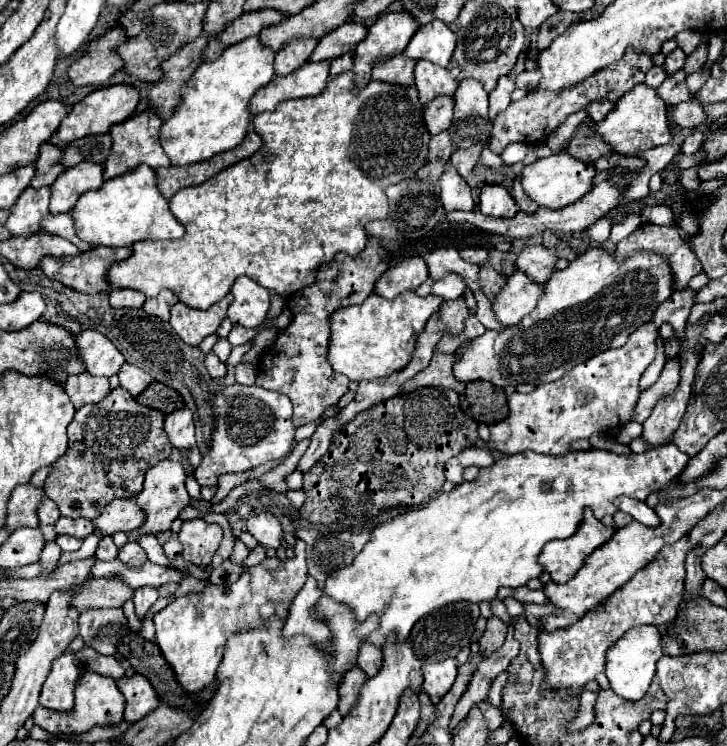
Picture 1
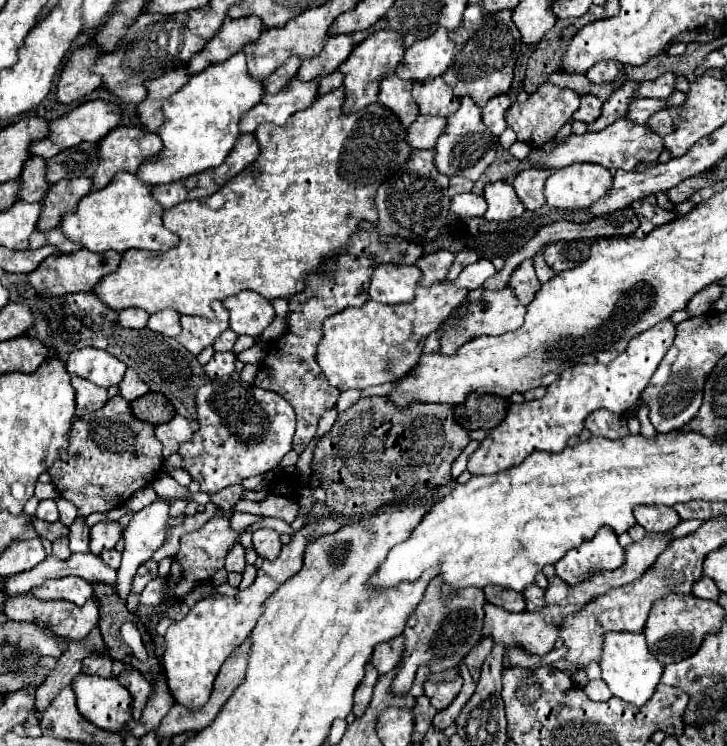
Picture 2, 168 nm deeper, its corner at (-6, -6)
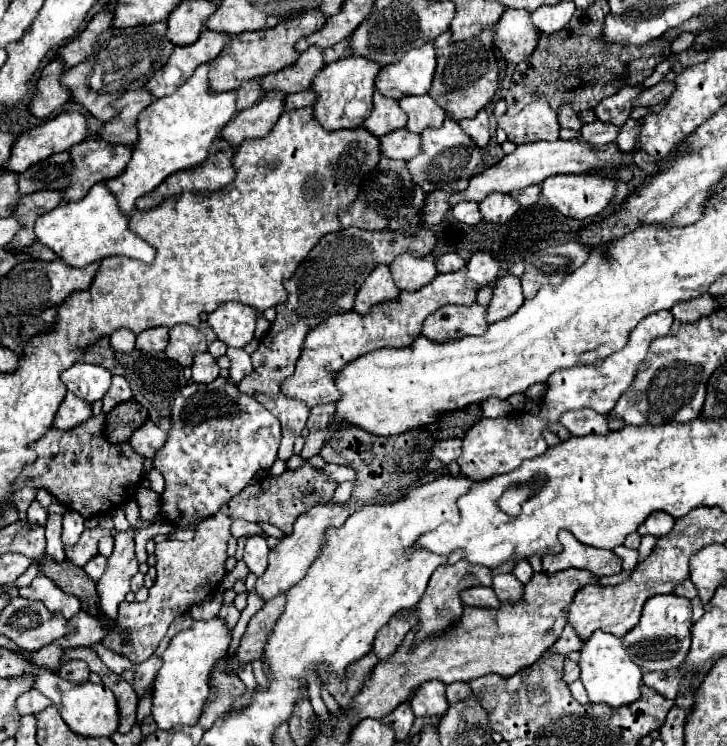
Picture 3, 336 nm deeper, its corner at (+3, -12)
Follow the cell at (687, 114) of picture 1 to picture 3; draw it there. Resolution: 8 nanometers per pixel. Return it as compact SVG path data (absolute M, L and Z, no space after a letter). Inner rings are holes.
M629 118L629 120L619 128L619 136L615 138L617 148L623 150L623 152L633 152L633 148L635 148L635 138L637 138L639 130L641 130L641 124L637 124L637 120Z

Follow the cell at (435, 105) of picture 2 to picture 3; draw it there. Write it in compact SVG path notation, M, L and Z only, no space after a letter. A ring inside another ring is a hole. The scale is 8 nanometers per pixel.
M423 94L423 96L405 96L399 100L399 106L409 116L407 130L421 134L425 128L437 128L445 120L445 110L439 108L439 104Z

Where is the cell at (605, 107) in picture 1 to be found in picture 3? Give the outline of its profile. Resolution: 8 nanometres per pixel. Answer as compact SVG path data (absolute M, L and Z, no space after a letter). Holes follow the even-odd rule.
M563 106L563 108L559 110L559 116L557 116L557 120L559 120L561 128L579 130L579 128L583 126L583 124L579 122L579 118L577 118L577 112L575 112L571 106Z

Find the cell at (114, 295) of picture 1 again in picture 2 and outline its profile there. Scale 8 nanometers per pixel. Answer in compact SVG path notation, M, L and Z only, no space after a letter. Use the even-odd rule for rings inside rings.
M124 308L118 312L118 322L126 328L144 328L148 322L148 312L142 308Z

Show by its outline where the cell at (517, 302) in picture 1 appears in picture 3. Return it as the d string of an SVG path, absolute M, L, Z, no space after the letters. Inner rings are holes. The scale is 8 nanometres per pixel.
M477 302L471 306L443 306L429 314L429 318L423 322L421 334L435 342L457 340L465 334L483 336L489 326L485 312L487 308Z

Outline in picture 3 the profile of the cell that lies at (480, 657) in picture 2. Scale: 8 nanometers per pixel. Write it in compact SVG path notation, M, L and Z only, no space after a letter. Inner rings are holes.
M455 682L451 686L447 686L447 700L449 700L449 704L463 702L469 696L471 696L471 692L469 692L469 686L465 682Z

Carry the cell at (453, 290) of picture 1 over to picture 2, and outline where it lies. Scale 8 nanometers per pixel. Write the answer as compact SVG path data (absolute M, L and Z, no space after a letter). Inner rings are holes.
M478 260L476 264L466 266L466 268L460 272L460 276L456 278L454 284L456 284L458 288L476 290L476 288L480 288L480 286L486 282L486 278L490 278L492 274L496 274L494 264L492 264L490 260Z

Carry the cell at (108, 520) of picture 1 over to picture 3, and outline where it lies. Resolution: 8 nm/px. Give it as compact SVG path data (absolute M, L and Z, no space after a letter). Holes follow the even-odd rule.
M95 528L95 530L85 530L79 538L77 544L73 546L65 546L65 554L67 558L77 564L83 566L87 564L95 554L97 554L97 542L101 536L107 536L107 532L103 528Z

